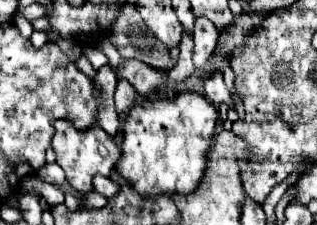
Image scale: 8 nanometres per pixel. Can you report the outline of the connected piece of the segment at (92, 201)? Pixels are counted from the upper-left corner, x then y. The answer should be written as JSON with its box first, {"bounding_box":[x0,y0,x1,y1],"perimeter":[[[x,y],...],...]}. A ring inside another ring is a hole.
{"bounding_box":[79,193,107,209],"perimeter":[[[85,193],[85,197],[79,197],[79,201],[87,209],[97,209],[97,207],[103,207],[107,203],[107,199],[99,193]]]}

